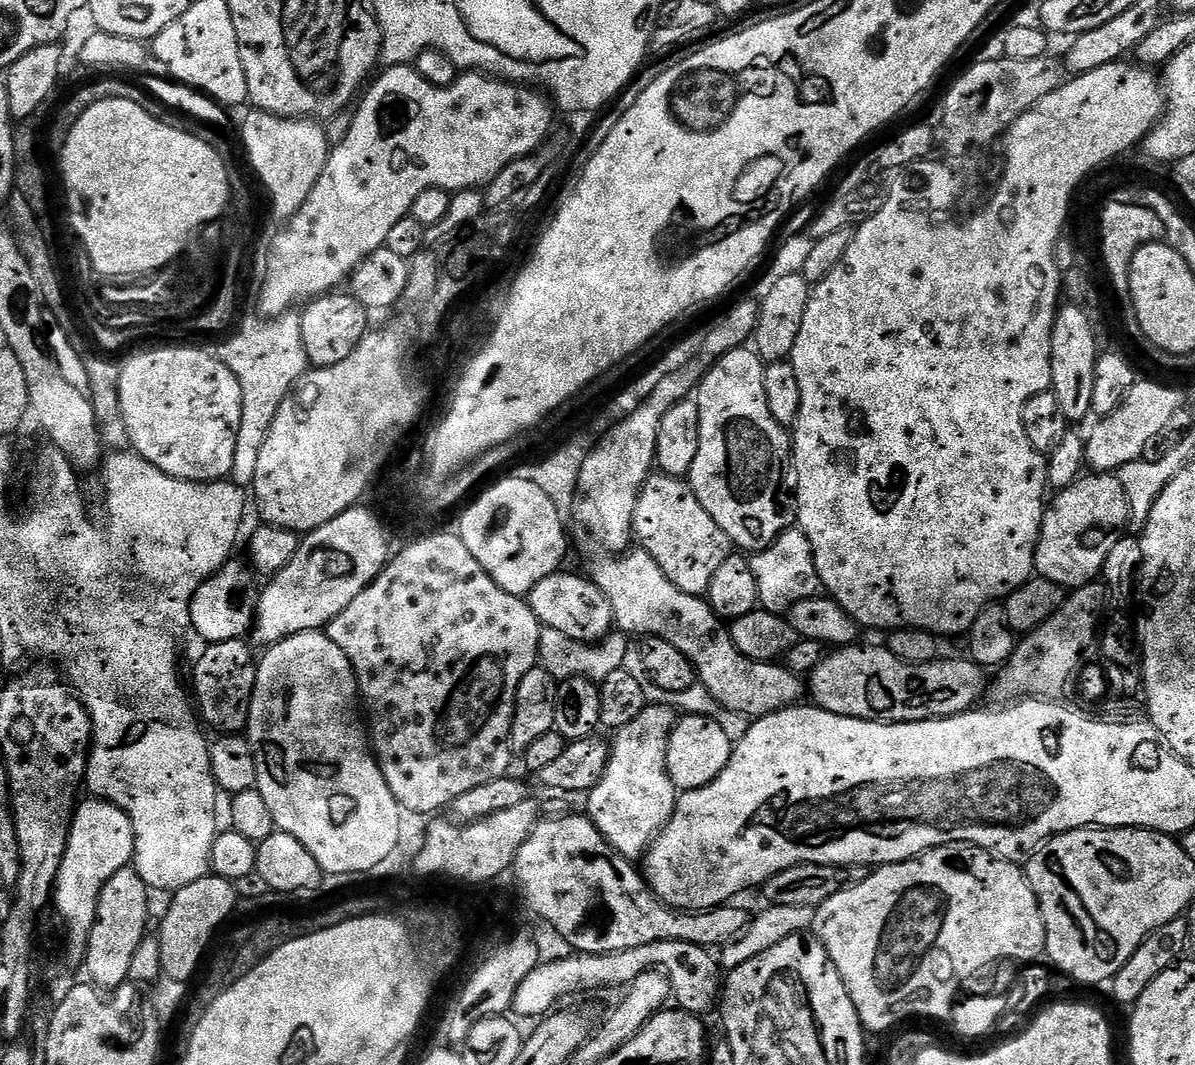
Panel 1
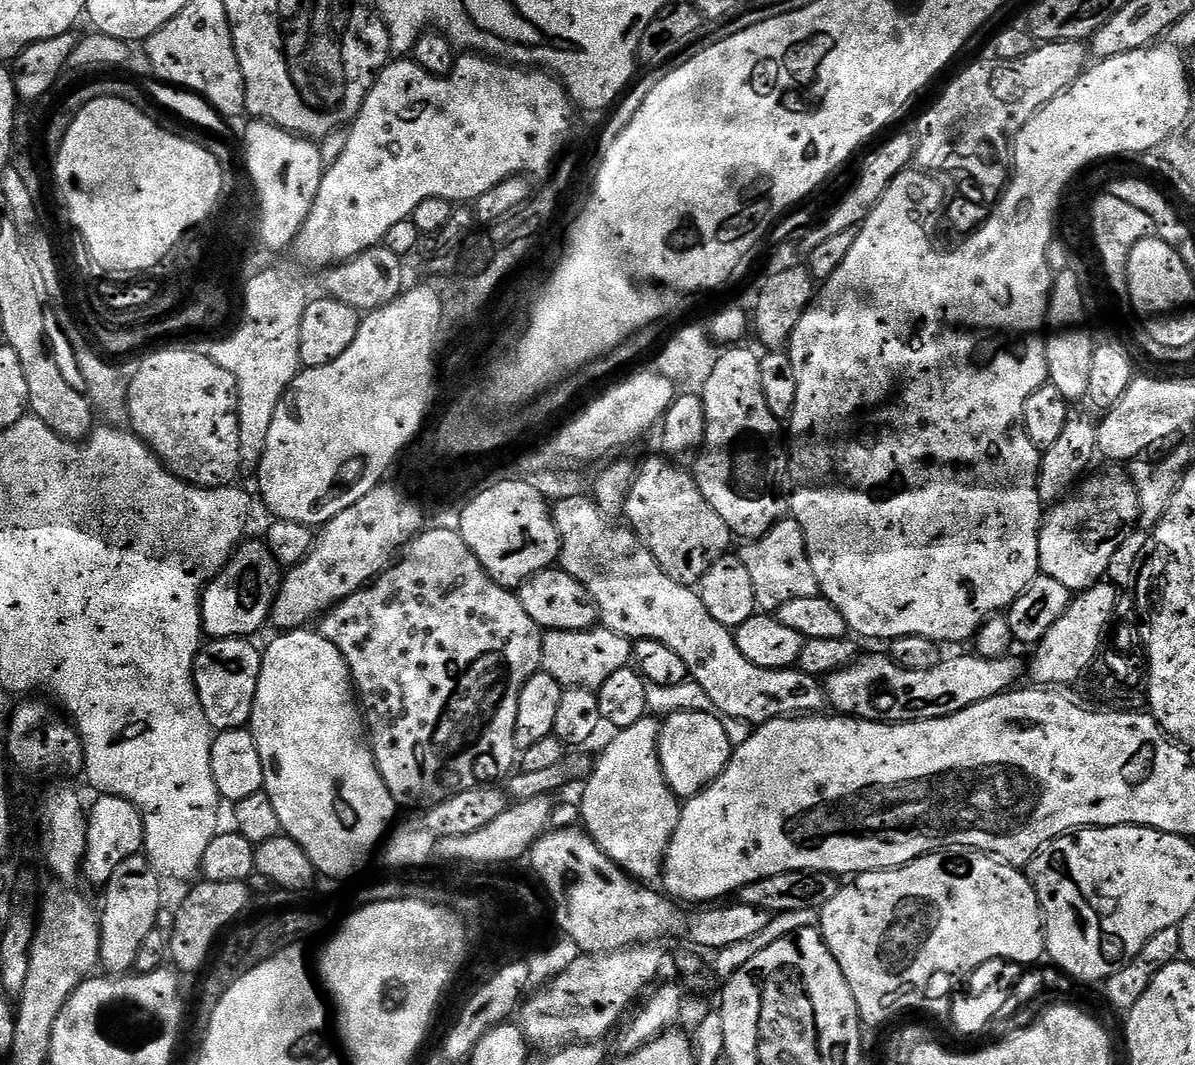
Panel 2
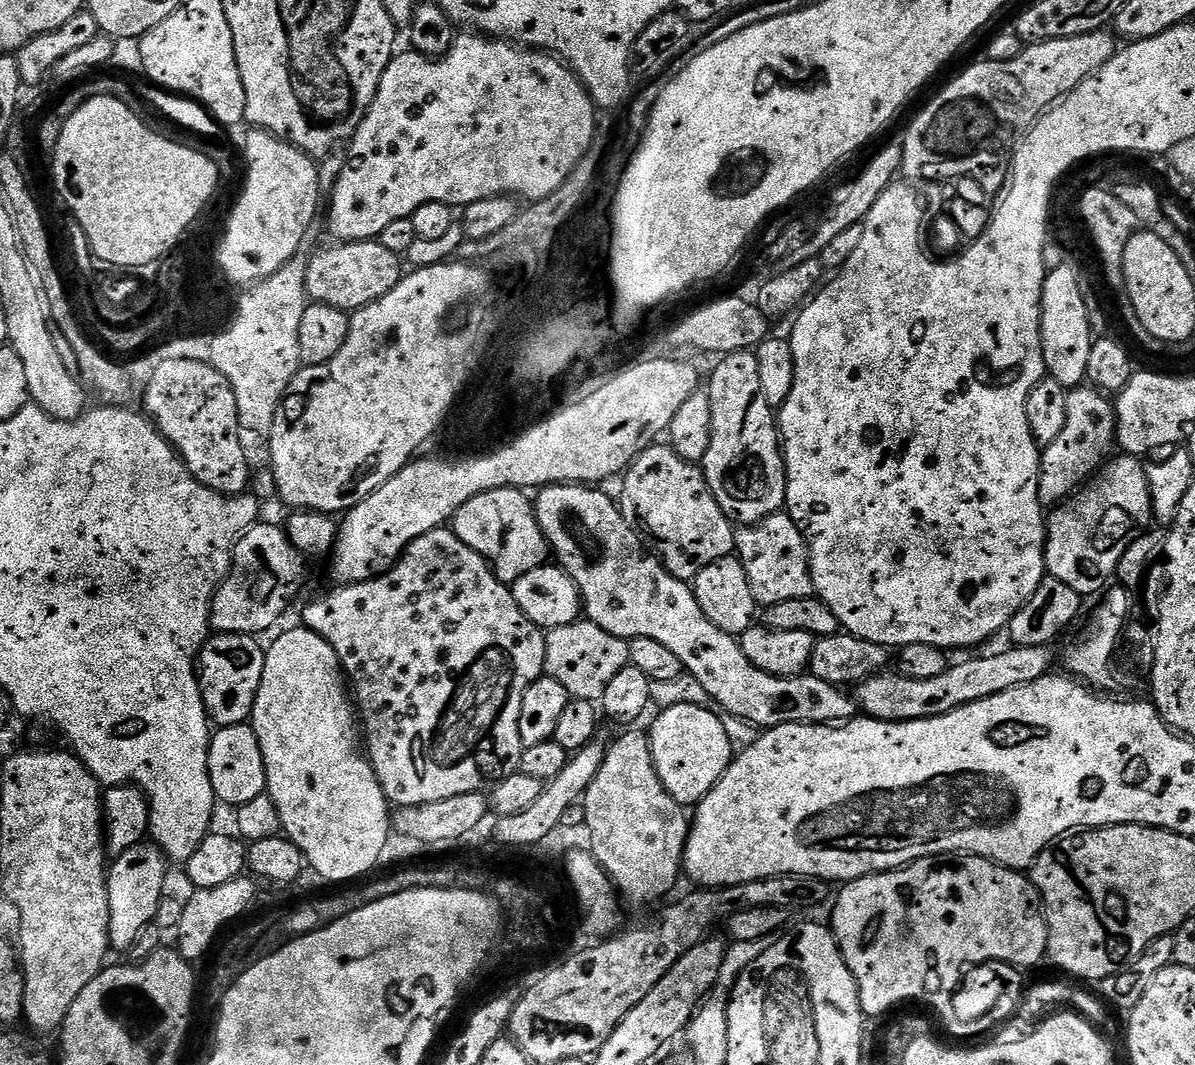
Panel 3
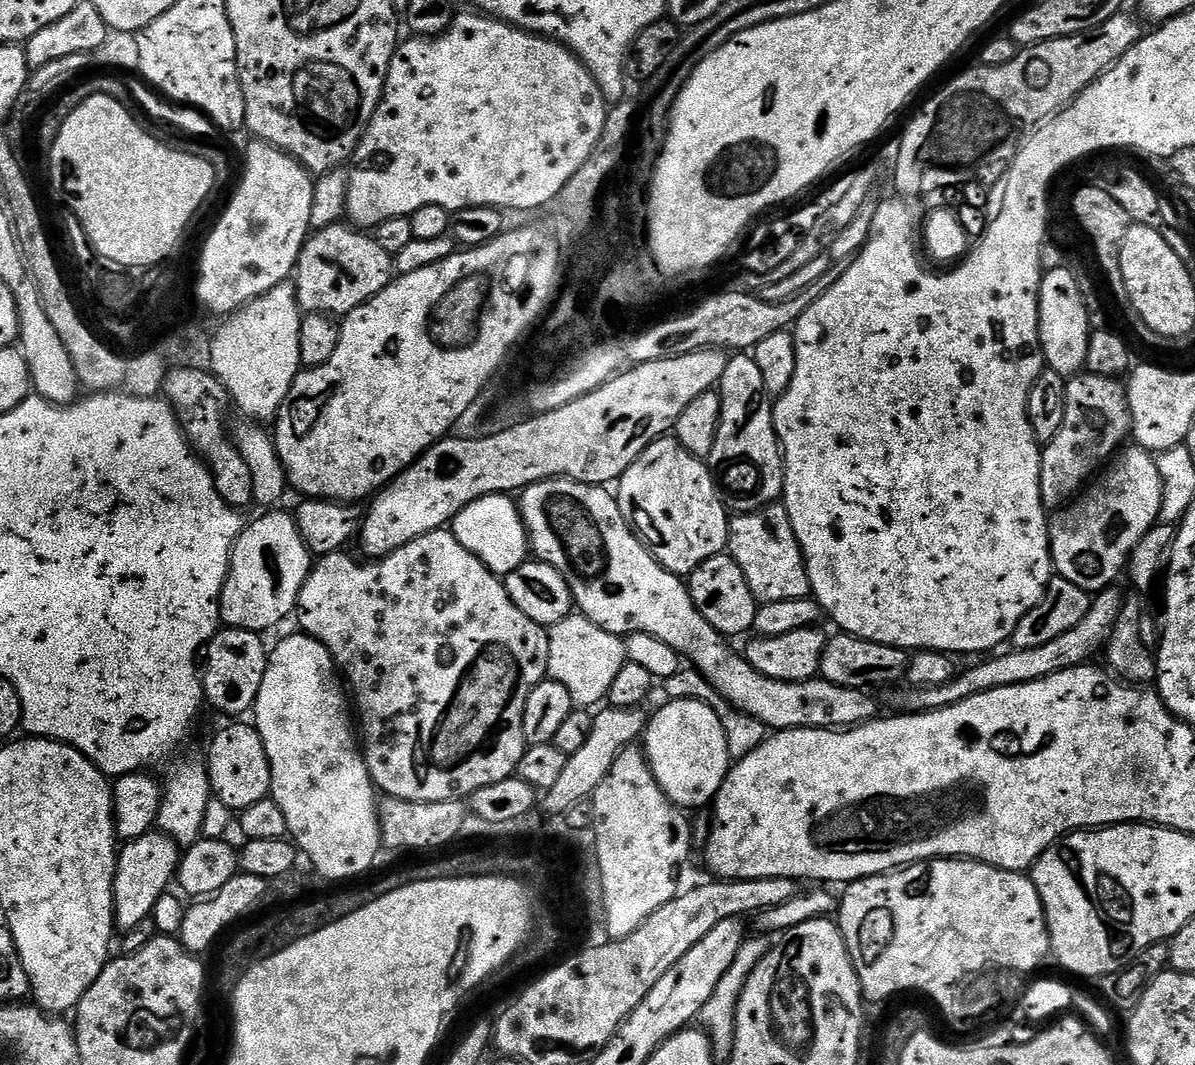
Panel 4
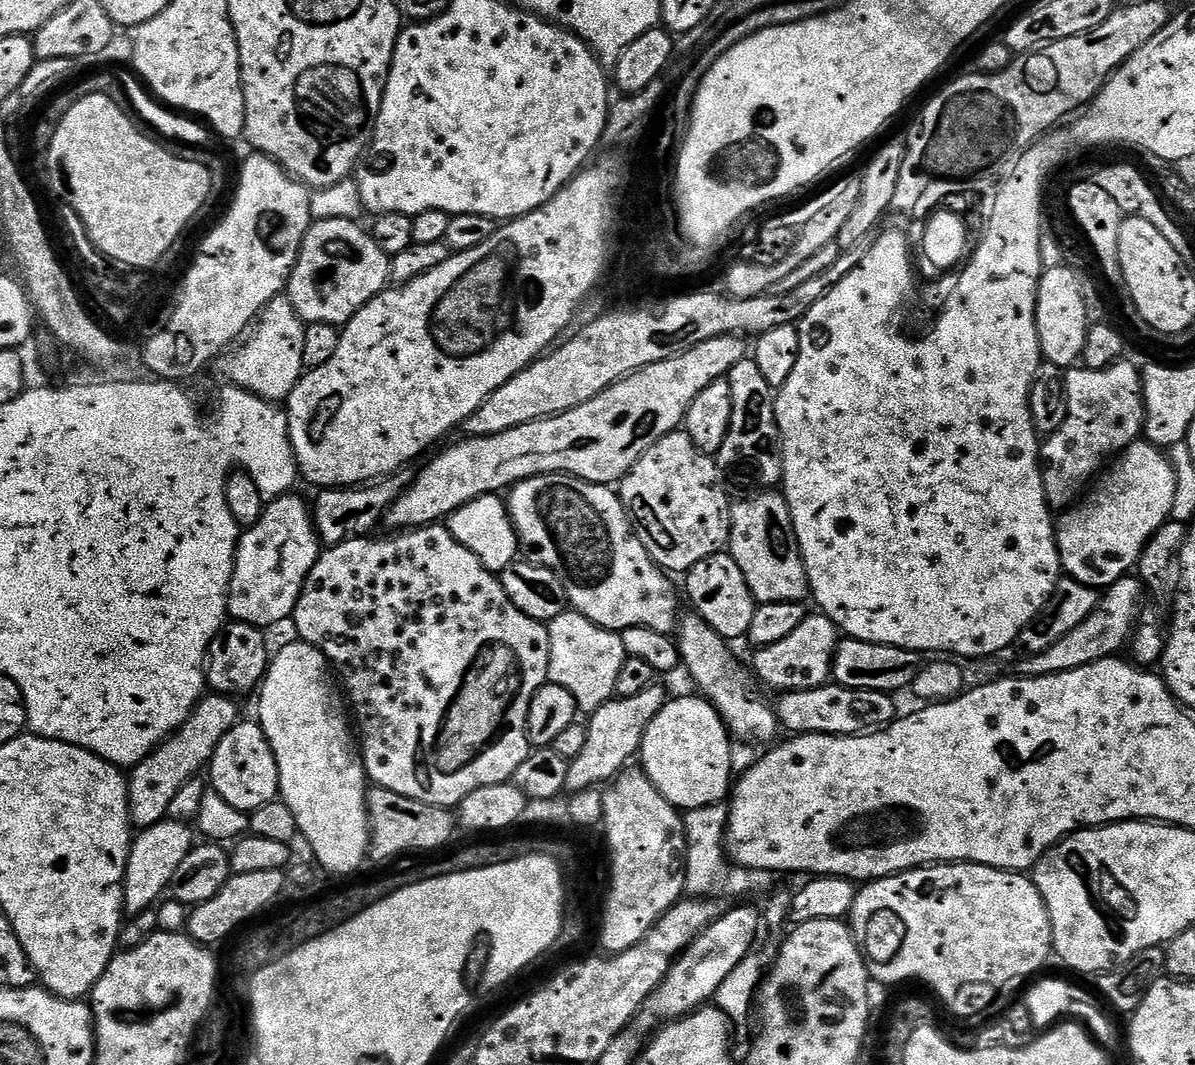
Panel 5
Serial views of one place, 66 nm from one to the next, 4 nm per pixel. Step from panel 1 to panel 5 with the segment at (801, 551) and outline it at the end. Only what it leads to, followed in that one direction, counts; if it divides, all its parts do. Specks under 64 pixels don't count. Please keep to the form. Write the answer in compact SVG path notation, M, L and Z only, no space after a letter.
M760 490L749 496L752 496L749 500L731 505L726 545L734 562L738 562L738 570L742 570L742 578L746 578L746 586L750 586L757 605L807 601L810 596L808 575L787 502L776 490Z

